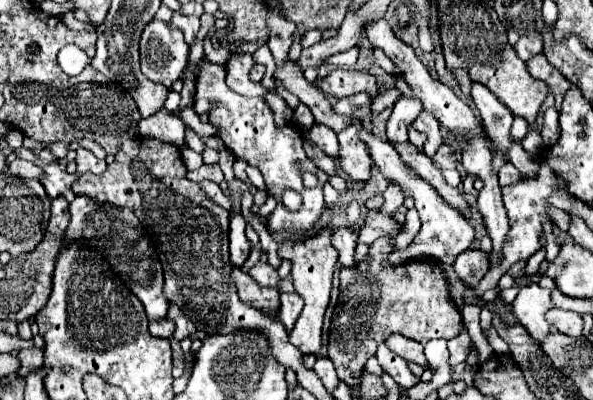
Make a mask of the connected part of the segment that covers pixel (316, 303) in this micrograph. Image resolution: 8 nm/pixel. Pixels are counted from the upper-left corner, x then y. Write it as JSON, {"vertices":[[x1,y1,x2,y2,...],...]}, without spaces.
{"vertices":[[324,229,320,235,316,235,312,239,306,239,304,243,290,243,290,241,286,241,278,249,282,259,290,259,292,261,294,289,304,299,304,309,302,309,294,329,290,329,290,333,288,333,290,343,296,345,304,355,308,355,308,353,318,355,318,351,322,349,322,321,324,321,324,313,326,313,328,301,330,301,334,265,338,261,338,251,332,247,330,237,332,237,332,231]]}

